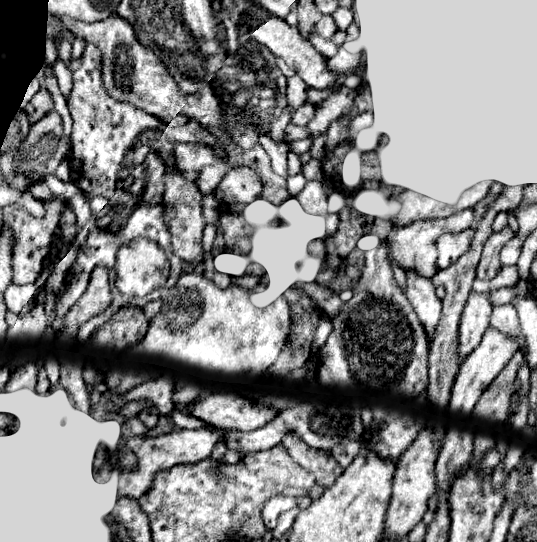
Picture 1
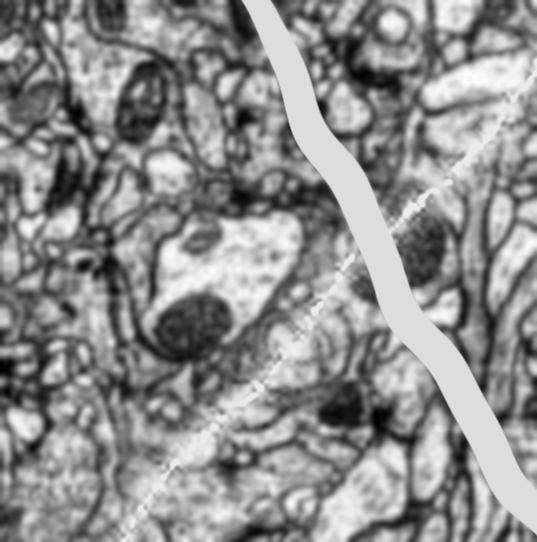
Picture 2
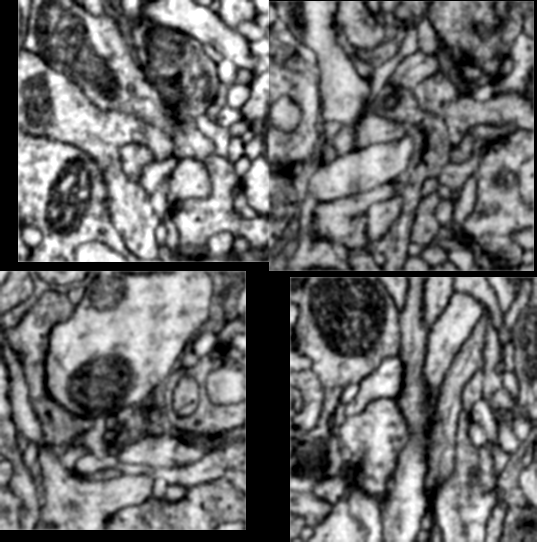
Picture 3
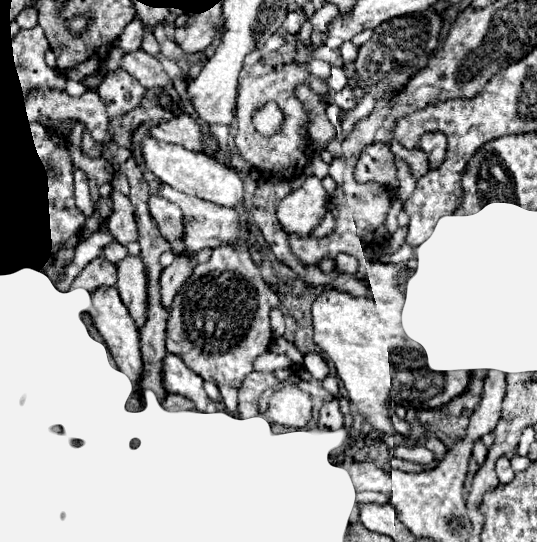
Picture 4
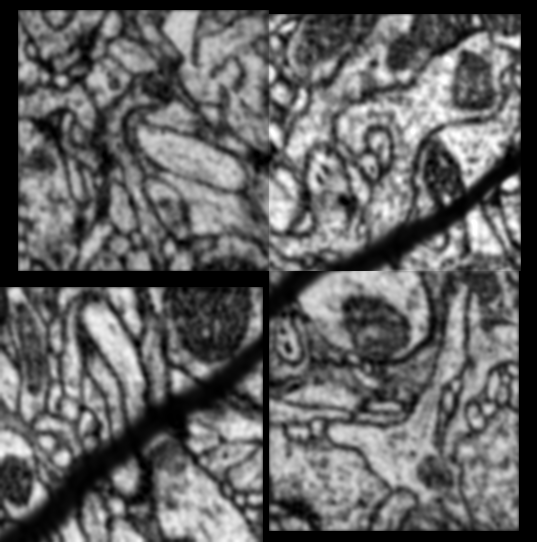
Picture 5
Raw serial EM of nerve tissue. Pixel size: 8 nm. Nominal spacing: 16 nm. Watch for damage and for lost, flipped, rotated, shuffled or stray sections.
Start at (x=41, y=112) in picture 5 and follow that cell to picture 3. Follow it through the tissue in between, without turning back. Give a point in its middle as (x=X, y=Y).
(x=504, y=110)

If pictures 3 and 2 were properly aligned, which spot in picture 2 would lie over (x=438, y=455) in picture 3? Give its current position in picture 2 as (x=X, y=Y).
(x=496, y=387)

